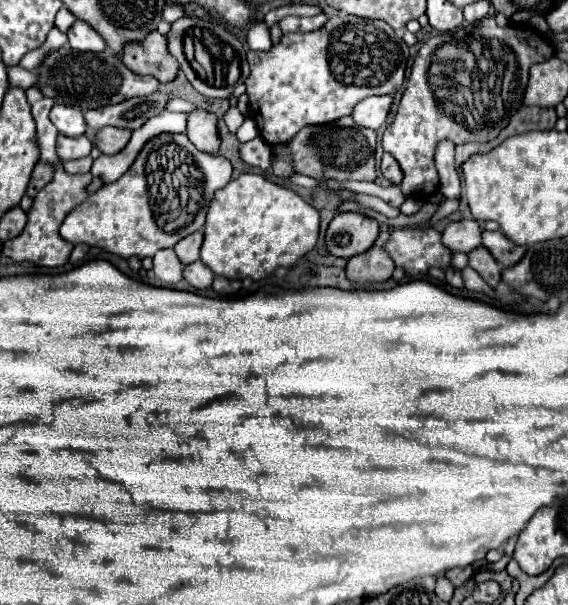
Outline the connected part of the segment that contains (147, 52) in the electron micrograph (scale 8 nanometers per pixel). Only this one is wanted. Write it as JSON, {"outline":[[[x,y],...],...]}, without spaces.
{"outline":[[[159,31],[147,35],[141,45],[127,45],[123,51],[123,63],[137,75],[153,75],[161,83],[169,83],[177,77],[177,59],[167,49],[167,37]]]}

